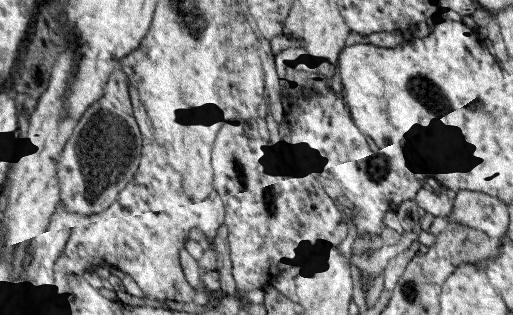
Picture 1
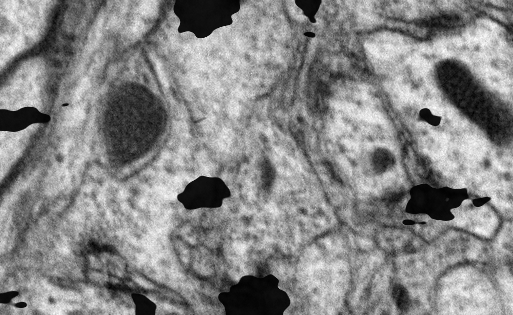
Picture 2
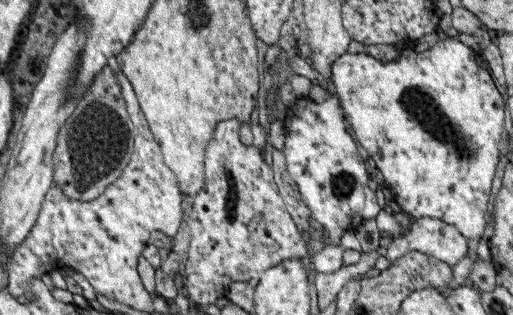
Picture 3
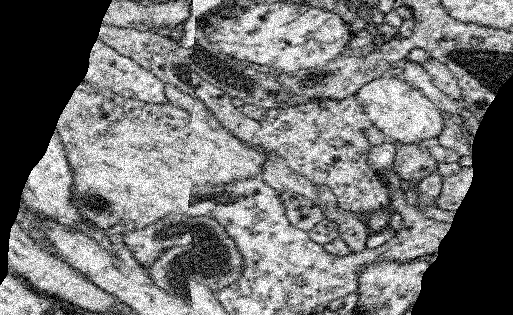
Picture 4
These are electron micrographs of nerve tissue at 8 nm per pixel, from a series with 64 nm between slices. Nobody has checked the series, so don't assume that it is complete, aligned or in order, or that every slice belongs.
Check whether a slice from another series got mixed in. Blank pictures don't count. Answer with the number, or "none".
none

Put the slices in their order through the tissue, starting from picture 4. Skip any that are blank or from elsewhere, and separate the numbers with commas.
4, 2, 3, 1

